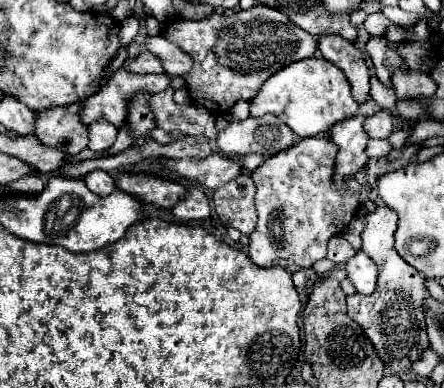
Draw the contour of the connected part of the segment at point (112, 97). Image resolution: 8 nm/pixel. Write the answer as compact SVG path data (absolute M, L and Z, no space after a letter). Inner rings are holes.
M117 70L109 82L97 92L95 96L89 96L83 104L81 118L85 124L91 124L99 118L105 118L113 122L117 128L123 126L127 110L129 110L129 100L137 96L137 92L145 94L155 94L163 92L169 88L169 76L167 74L147 74L147 76L137 76L125 70Z

